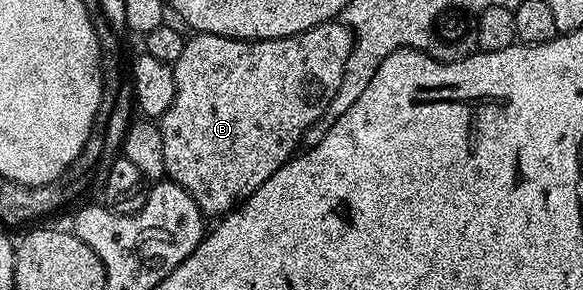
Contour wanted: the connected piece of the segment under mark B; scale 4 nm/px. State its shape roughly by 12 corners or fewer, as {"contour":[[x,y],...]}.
{"contour":[[341,21],[186,38],[166,176],[221,217],[329,110]]}

